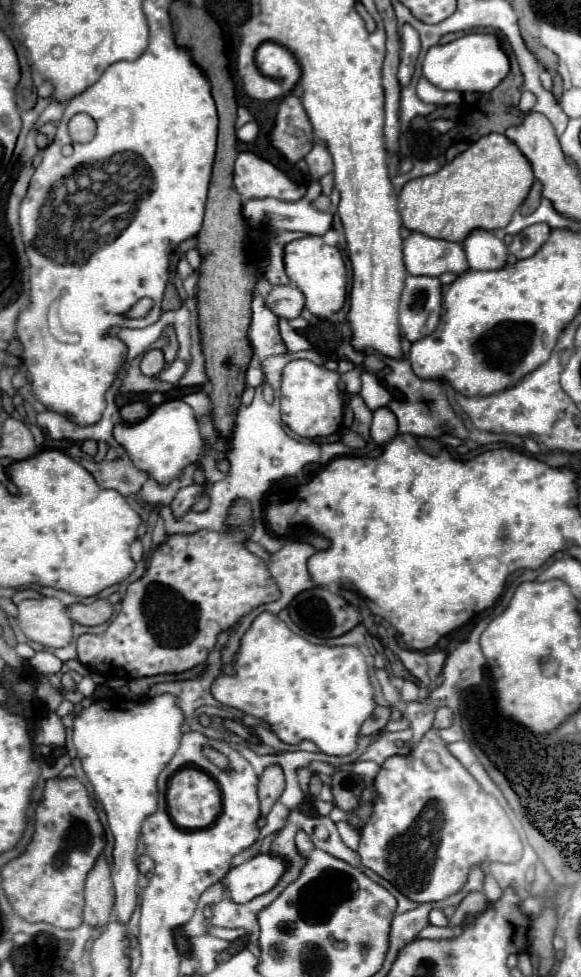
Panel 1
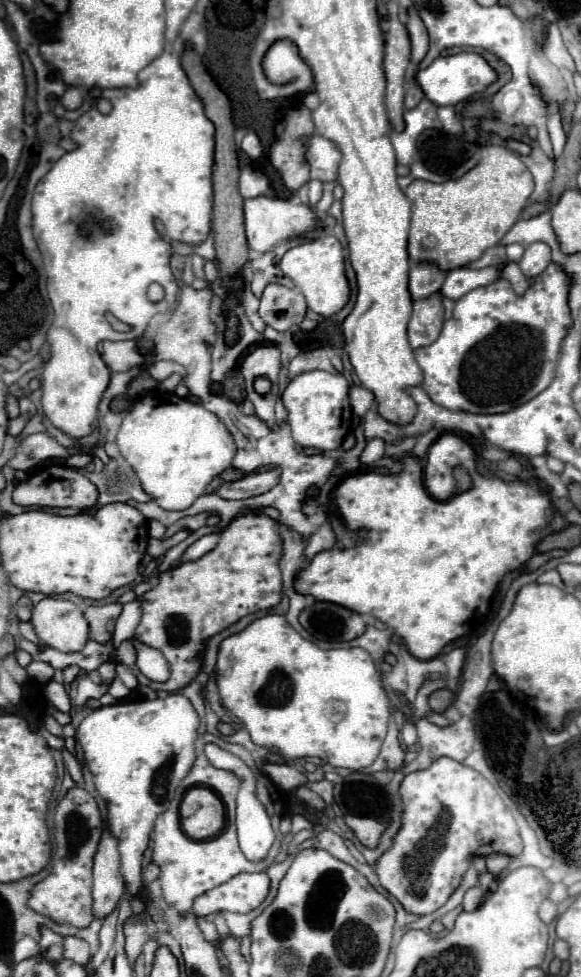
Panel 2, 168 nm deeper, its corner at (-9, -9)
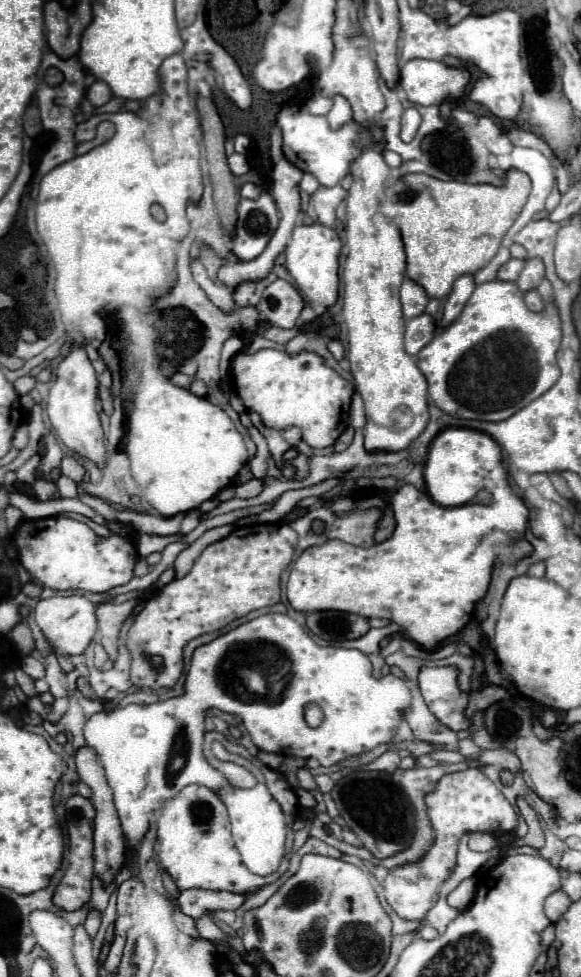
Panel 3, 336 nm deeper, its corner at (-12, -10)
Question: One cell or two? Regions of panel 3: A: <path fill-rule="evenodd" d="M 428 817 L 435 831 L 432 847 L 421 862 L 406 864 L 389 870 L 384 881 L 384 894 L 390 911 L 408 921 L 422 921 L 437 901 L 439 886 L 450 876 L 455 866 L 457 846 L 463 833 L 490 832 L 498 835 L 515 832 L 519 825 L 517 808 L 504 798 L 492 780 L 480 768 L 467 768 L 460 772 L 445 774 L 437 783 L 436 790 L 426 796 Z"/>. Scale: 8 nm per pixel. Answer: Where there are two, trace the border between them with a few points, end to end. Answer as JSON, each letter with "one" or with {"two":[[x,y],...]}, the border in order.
{"A":"one"}

